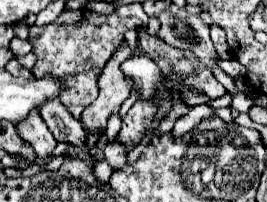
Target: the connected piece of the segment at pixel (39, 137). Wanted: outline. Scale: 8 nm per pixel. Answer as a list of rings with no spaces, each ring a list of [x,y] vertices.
[[[36,111],[36,115],[28,115],[28,119],[24,123],[18,123],[16,131],[18,131],[18,135],[22,139],[26,139],[28,143],[32,143],[38,159],[46,161],[46,159],[52,157],[54,147],[58,145],[58,141],[50,133],[48,125],[44,123],[44,119],[40,117],[38,111]]]

